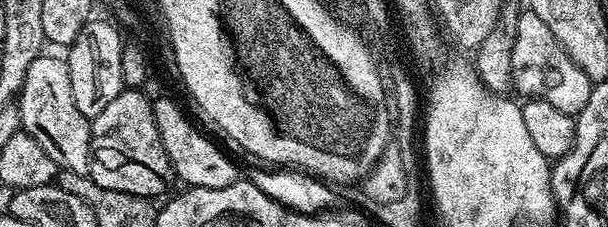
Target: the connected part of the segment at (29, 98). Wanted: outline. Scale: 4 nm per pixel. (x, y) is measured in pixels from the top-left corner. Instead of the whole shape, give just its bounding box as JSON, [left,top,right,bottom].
[17,54,91,175]

